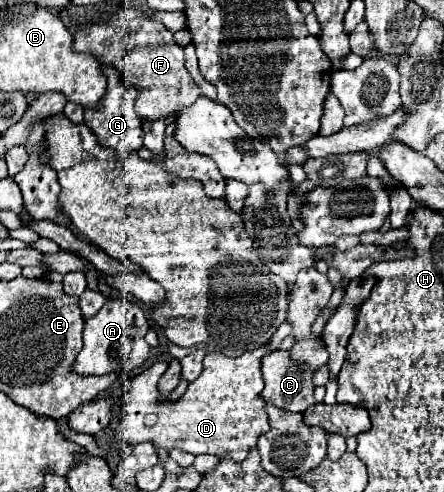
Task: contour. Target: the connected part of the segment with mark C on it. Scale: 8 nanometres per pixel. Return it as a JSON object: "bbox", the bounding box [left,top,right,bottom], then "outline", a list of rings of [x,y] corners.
{"bbox":[262,351,314,413],"outline":[[[274,351],[262,357],[262,373],[266,387],[264,401],[274,403],[286,411],[302,413],[314,401],[314,369],[306,363],[290,363],[290,351]]]}

